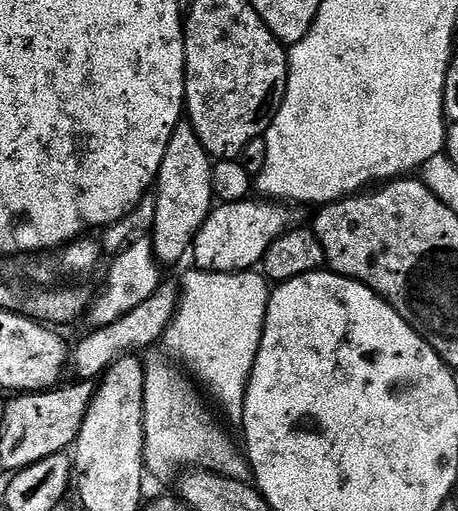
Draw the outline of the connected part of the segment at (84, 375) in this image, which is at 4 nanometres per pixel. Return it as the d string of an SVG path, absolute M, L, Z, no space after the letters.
M162 283L158 291L154 295L150 295L150 299L146 299L146 303L134 307L134 311L130 311L130 315L118 319L118 323L105 329L88 331L88 334L77 345L73 344L70 349L71 372L76 372L75 376L80 379L100 379L119 357L127 357L140 351L136 349L148 349L155 341L157 344L170 327L172 317L176 314L177 304L177 286Z

